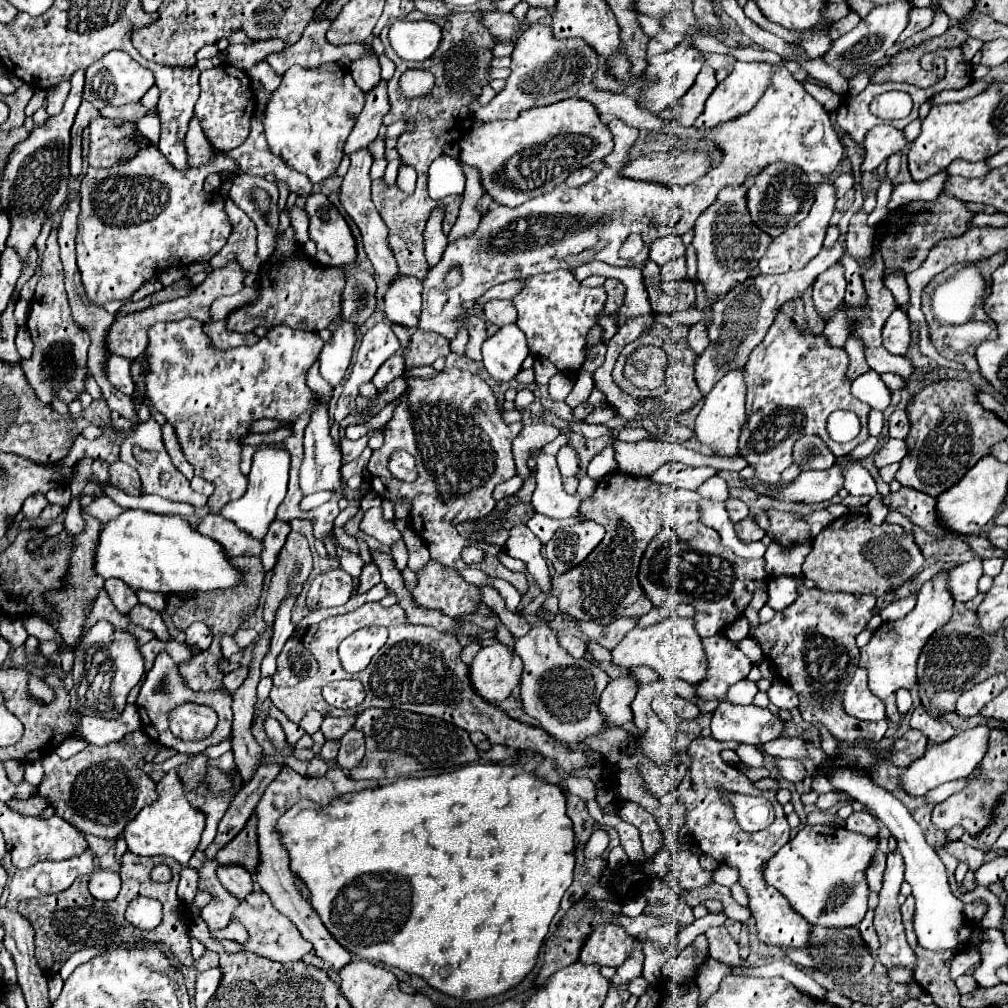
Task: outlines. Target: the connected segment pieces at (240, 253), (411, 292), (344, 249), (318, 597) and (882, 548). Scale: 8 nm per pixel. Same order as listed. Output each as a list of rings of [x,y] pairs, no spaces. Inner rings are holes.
[[[223,194],[223,202],[225,202],[227,218],[231,222],[233,232],[231,232],[227,244],[221,248],[221,252],[217,256],[213,256],[209,260],[209,264],[211,264],[211,268],[221,268],[229,260],[239,260],[239,264],[247,272],[257,272],[261,266],[261,260],[255,256],[255,244],[257,244],[255,224],[233,204],[233,200],[227,194]]]
[[[399,274],[395,280],[391,280],[383,298],[383,310],[389,322],[417,326],[421,314],[421,292],[423,282],[415,276]]]
[[[311,194],[305,202],[311,218],[309,238],[317,244],[317,260],[325,266],[343,266],[357,260],[355,238],[349,224],[325,194]]]
[[[327,570],[321,572],[309,592],[307,592],[307,606],[311,610],[315,608],[327,608],[327,606],[341,606],[349,600],[353,592],[353,576],[345,570]]]
[[[843,514],[819,532],[813,540],[813,550],[803,562],[805,578],[815,582],[823,592],[875,594],[883,596],[889,590],[911,580],[923,566],[925,558],[915,538],[899,524],[873,524],[865,514]]]

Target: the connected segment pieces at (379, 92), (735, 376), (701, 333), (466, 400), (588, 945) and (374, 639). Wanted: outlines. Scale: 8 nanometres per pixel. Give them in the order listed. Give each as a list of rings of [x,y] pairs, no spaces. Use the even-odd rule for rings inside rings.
[[[381,80],[371,92],[367,92],[365,100],[367,100],[365,108],[359,114],[355,128],[349,134],[349,138],[347,138],[345,154],[351,154],[351,152],[355,152],[355,150],[359,150],[359,148],[363,148],[367,144],[371,144],[377,138],[379,128],[383,126],[383,116],[391,108],[385,80]]]
[[[735,368],[727,372],[713,388],[711,392],[703,398],[703,410],[697,416],[695,424],[695,434],[701,442],[709,444],[715,454],[721,456],[737,456],[737,440],[741,426],[745,424],[745,368]]]
[[[723,188],[723,192],[719,192],[719,200],[715,200],[715,204],[707,208],[703,216],[699,216],[693,232],[695,232],[693,246],[697,250],[697,280],[705,290],[707,308],[703,310],[703,314],[707,316],[707,320],[701,320],[689,328],[687,346],[689,350],[695,352],[695,356],[701,356],[709,344],[709,318],[713,314],[711,306],[723,294],[735,288],[735,284],[743,282],[749,276],[749,272],[757,266],[761,256],[765,256],[765,252],[769,250],[773,238],[761,232],[751,222],[751,216],[747,212],[745,188]]]
[[[443,370],[433,378],[407,378],[407,382],[409,396],[395,408],[393,418],[385,428],[385,442],[373,452],[367,464],[373,492],[385,500],[411,500],[411,526],[427,542],[431,560],[457,570],[479,568],[489,576],[507,580],[519,590],[519,594],[525,594],[525,574],[513,572],[499,562],[503,546],[475,541],[489,556],[479,564],[465,564],[461,560],[461,548],[470,541],[455,530],[459,522],[479,520],[489,514],[495,506],[495,486],[515,476],[511,442],[521,426],[507,426],[503,422],[491,388],[467,370]],[[397,450],[405,450],[417,460],[417,480],[403,482],[389,472],[389,458]]]
[[[605,922],[593,928],[591,936],[587,936],[579,962],[583,964],[599,964],[602,966],[618,967],[631,956],[639,940],[625,932],[623,926],[615,922]]]
[[[365,626],[347,636],[339,646],[339,658],[347,672],[361,672],[367,668],[377,650],[387,642],[387,628]]]

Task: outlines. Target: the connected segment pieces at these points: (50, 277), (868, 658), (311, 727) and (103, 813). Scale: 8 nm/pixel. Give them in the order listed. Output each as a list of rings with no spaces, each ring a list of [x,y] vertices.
[[[53,230],[47,240],[47,250],[43,254],[41,270],[43,272],[37,282],[31,314],[27,320],[27,328],[29,328],[35,348],[33,348],[33,356],[21,362],[21,368],[29,386],[37,394],[37,398],[45,406],[51,406],[55,398],[75,400],[85,390],[87,348],[89,348],[89,336],[69,316],[67,292],[63,290],[63,266],[59,258],[57,230]]]
[[[941,570],[939,574],[935,574],[929,582],[923,584],[919,596],[917,596],[917,606],[901,620],[883,622],[877,628],[877,632],[873,634],[873,638],[869,640],[869,644],[861,648],[859,666],[867,668],[869,688],[877,698],[881,698],[885,702],[887,718],[894,723],[899,723],[902,718],[897,712],[897,706],[895,706],[895,692],[899,688],[911,690],[915,686],[915,682],[917,682],[915,666],[917,666],[917,658],[919,658],[921,648],[927,644],[929,636],[937,628],[947,624],[951,618],[953,596],[947,588],[947,580],[949,580],[949,570]]]
[[[309,712],[307,718],[303,718],[303,720],[299,722],[299,726],[301,726],[307,734],[313,734],[313,732],[319,730],[321,722],[323,722],[323,716],[321,716],[319,712]]]
[[[135,730],[123,740],[107,746],[89,744],[69,760],[61,760],[55,752],[51,752],[41,760],[45,774],[37,794],[47,800],[57,816],[75,824],[79,830],[113,840],[145,806],[157,800],[155,780],[143,770],[143,756],[149,748],[149,738],[141,730]]]

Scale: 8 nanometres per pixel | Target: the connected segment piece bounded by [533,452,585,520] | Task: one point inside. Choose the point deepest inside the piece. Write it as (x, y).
(549, 498)

